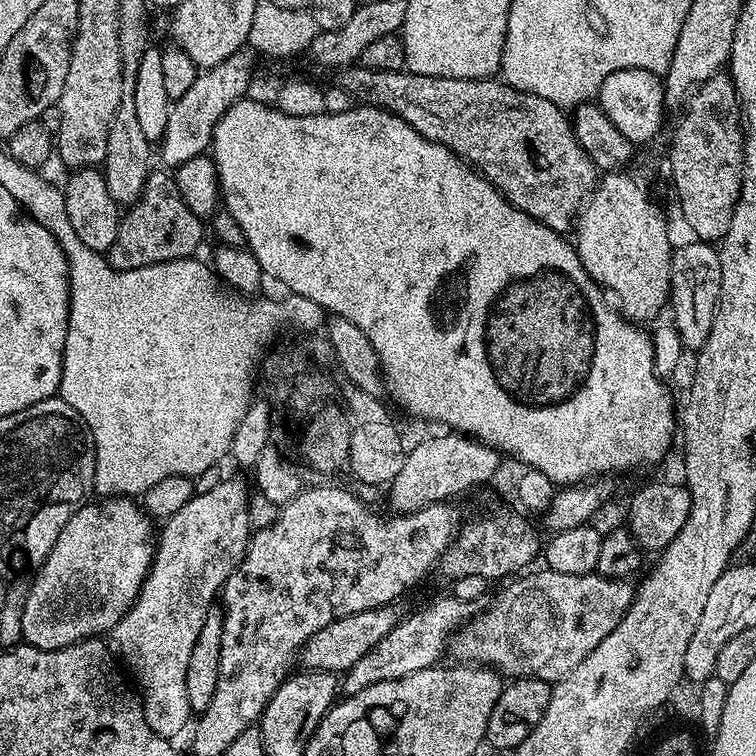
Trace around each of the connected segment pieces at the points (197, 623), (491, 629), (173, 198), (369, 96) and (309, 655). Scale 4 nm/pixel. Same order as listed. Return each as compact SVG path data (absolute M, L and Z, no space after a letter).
M223 482L210 493L196 493L190 502L186 502L186 506L182 506L182 510L178 510L178 514L163 521L164 533L161 536L159 533L155 541L152 569L148 572L148 579L144 581L139 598L132 603L130 610L126 610L124 619L119 620L116 627L106 633L108 651L122 664L124 660L123 667L132 668L131 679L140 683L138 699L144 709L144 717L150 730L159 736L171 737L172 732L180 732L188 724L188 652L194 650L196 635L198 630L202 630L206 605L212 602L212 596L221 595L222 582L242 562L246 541L254 531L248 517L248 503L242 485Z
M541 570L520 574L505 583L496 601L479 614L472 617L456 631L450 641L452 660L473 666L487 666L508 678L538 678L555 682L566 678L586 654L590 654L622 622L626 610L632 604L634 588L628 580L611 580L605 576L575 576Z
M168 170L160 171L164 172L149 171L142 194L121 215L118 238L114 238L114 246L110 246L106 253L111 268L120 272L138 270L158 262L186 260L199 253L196 251L204 240L205 221L186 206L175 175Z
M349 66L339 73L338 84L352 96L353 101L360 104L373 104L375 108L384 108L387 112L392 112L396 116L401 116L418 134L430 138L430 142L438 142L442 146L451 148L461 160L472 165L481 176L487 178L492 185L502 193L507 200L518 210L530 214L538 222L550 226L550 230L564 234L573 227L578 213L586 199L586 194L591 193L598 183L598 169L596 163L589 158L586 150L576 137L576 131L572 129L572 121L566 115L565 109L554 106L554 102L546 102L546 98L538 98L538 94L526 94L522 90L514 90L510 85L505 84L503 79L489 78L487 80L463 80L462 78L436 78L434 76L423 76L414 74L407 70L402 72L372 72L363 66Z
M400 602L383 604L358 614L346 614L346 618L338 618L330 622L330 626L322 626L322 630L318 630L318 634L310 637L300 649L299 659L302 664L304 660L303 667L313 672L349 672L358 658L374 650L374 646L378 646L378 642L382 642L382 638L386 638L386 634L390 634L390 630L394 630L394 626L398 626L398 622L404 619L406 608L402 605Z

